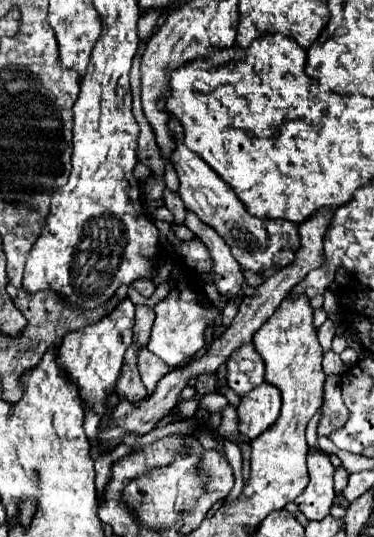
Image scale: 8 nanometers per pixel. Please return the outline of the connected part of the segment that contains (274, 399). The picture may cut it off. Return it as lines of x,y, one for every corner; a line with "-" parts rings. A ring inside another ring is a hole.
263,382
253,388
237,408
239,414
239,432
243,432
249,440
265,432
279,416
281,410
281,394
279,388

